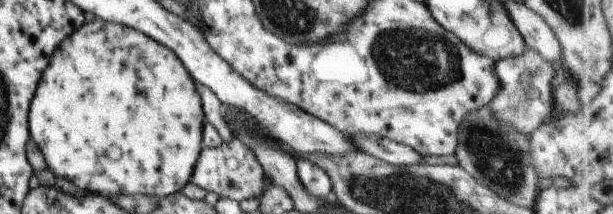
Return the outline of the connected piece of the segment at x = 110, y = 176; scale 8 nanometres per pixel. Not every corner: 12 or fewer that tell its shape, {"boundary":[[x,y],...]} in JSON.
{"boundary":[[94,18],[52,52],[28,134],[82,191],[180,193],[194,80]]}

